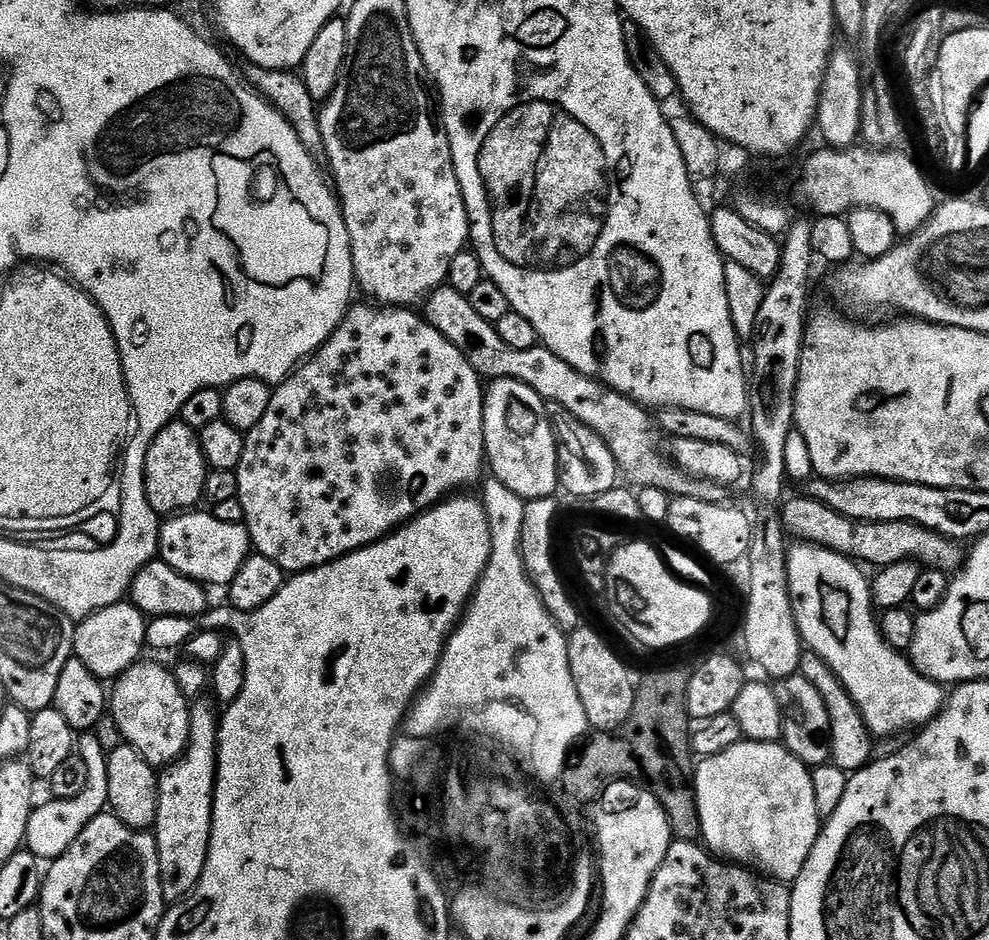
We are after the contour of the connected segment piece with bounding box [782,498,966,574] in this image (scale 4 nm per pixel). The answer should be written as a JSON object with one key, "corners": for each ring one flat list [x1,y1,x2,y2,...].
{"corners":[[809,498,790,501,784,508,782,525,789,537,797,536,797,541,814,544,818,548,828,548,865,565,887,566,900,561,913,561,919,562,925,569,940,569,944,573,952,574,966,560,965,553,960,553,961,545,957,541,931,532,929,528,923,528,920,524,912,524,909,520,861,524,860,521,846,518,830,510,822,502]]}

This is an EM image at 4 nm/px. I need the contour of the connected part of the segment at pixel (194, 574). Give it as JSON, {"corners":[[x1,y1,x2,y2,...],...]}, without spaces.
{"corners":[[189,510,173,515,161,523,159,559,178,570,178,574,188,576,205,586,227,586,232,583,234,574,242,570,250,554,252,540,243,524,218,522,218,518,211,511,200,511]]}

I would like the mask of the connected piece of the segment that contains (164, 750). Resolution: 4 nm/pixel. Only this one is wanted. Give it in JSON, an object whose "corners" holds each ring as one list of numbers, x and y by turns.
{"corners":[[144,663,132,664,115,677,110,688,110,720,112,716,124,739,121,741,142,754,147,764,167,766,184,752,188,744,190,700,169,669,167,672,160,664]]}

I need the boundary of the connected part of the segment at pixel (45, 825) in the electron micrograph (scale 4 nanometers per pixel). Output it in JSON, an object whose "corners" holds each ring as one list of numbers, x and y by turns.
{"corners":[[84,734,78,740,79,755,85,757,88,762,88,785,82,794,78,794,69,800,52,800,33,811,28,823,28,839,26,841,27,851,33,852,40,857,41,861,51,862,64,853,90,826,93,818,101,815,108,808,108,758,106,748,100,745,96,734]]}

